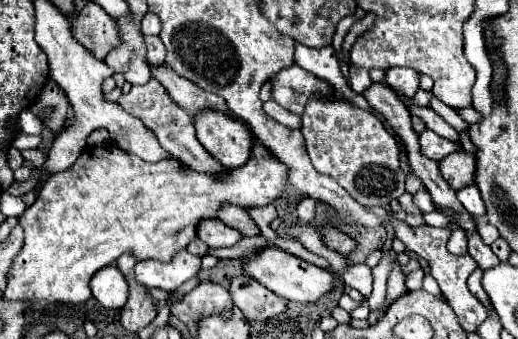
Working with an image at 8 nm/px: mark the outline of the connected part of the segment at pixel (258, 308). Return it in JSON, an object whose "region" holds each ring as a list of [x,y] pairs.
{"region":[[[238,276],[232,280],[230,296],[234,304],[248,314],[248,320],[268,320],[286,310],[284,298],[272,294],[268,288],[260,286],[260,282],[248,276]]]}

